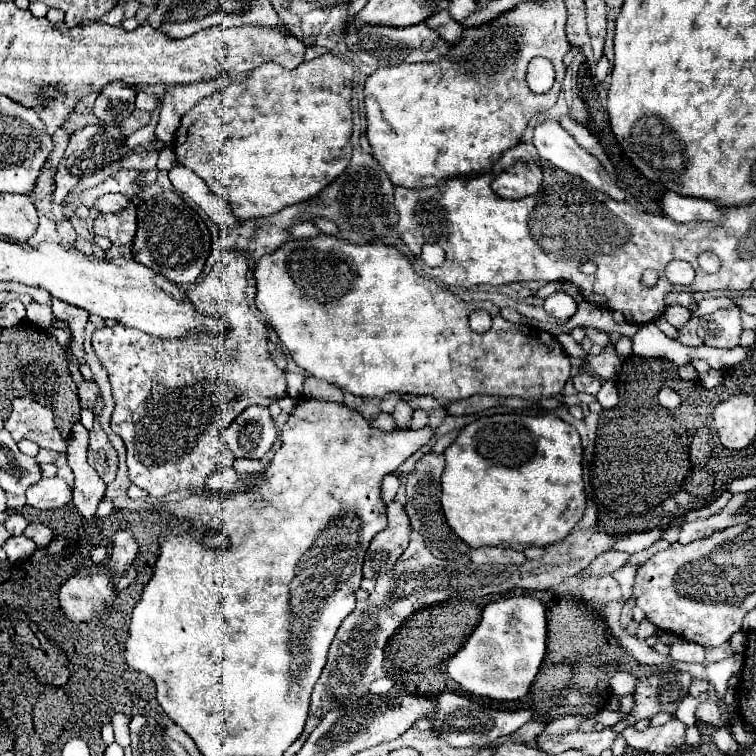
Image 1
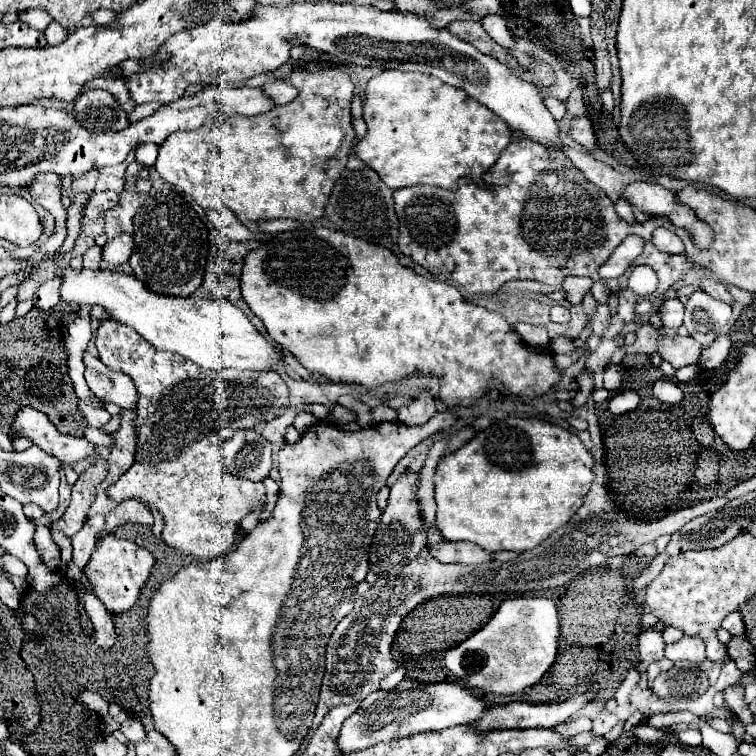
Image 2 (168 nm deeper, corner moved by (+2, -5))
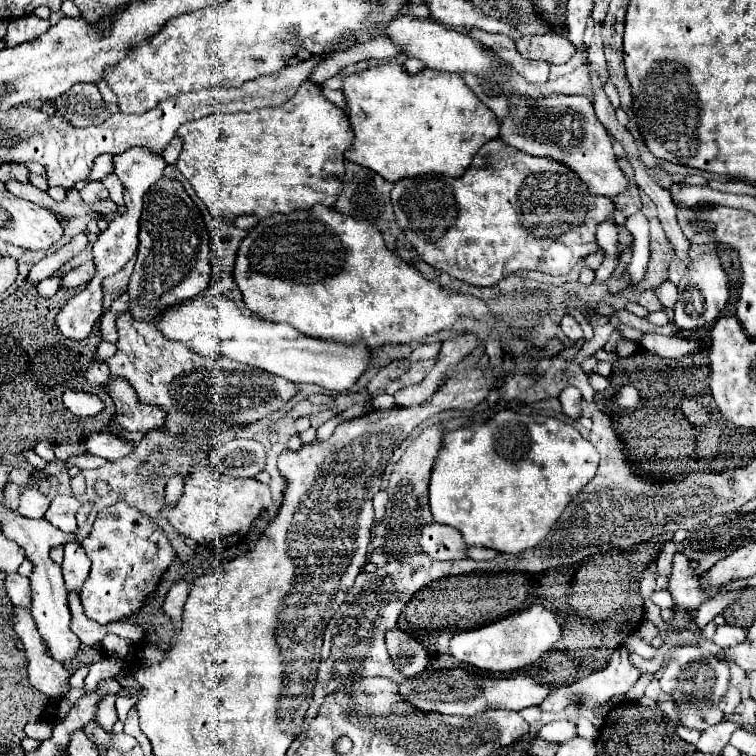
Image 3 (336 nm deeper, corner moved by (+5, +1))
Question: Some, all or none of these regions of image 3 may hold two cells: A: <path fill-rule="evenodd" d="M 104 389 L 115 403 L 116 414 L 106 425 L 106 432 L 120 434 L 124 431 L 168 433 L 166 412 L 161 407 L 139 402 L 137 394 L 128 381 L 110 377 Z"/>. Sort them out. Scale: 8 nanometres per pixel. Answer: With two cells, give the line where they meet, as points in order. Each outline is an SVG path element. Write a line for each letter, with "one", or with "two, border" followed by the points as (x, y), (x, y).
A: one

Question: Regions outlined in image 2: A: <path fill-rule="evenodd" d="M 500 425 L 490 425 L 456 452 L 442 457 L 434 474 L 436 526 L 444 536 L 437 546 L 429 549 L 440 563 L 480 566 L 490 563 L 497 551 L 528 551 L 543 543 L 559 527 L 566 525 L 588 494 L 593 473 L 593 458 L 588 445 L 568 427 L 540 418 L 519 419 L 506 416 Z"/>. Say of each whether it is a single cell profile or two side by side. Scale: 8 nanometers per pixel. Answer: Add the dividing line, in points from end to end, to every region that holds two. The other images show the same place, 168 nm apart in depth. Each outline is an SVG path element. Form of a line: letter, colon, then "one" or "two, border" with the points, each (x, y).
A: two, border (444, 540), (473, 542), (492, 554)

